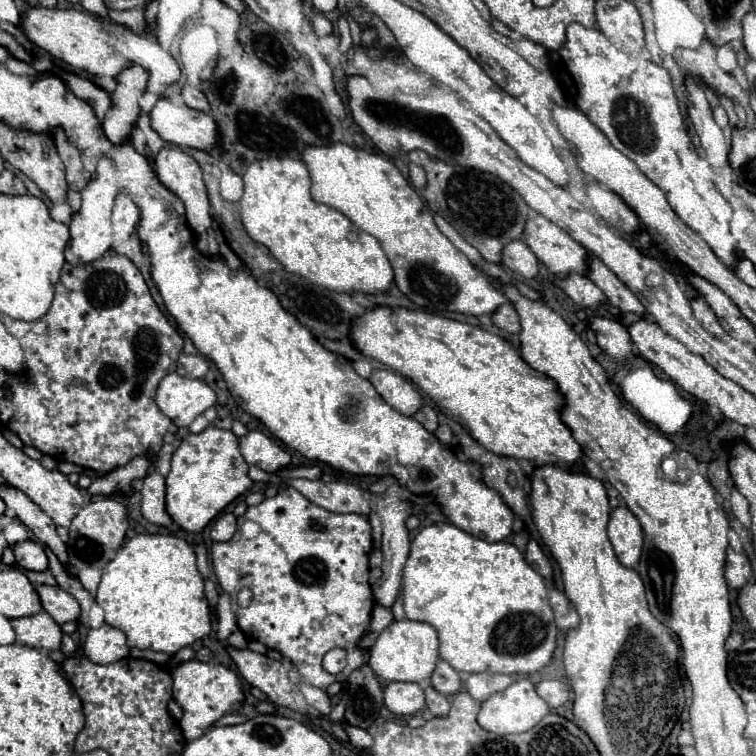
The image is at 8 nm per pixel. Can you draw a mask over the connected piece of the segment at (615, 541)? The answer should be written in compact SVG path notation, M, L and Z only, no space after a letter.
M618 506L610 512L608 538L614 546L618 560L624 566L634 568L642 550L642 528L636 516L626 506Z

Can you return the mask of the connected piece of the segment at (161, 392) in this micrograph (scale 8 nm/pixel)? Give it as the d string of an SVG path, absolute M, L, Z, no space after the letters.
M176 372L168 374L156 390L158 408L178 428L188 428L192 420L200 416L206 408L214 406L214 402L216 392L204 380L184 378Z

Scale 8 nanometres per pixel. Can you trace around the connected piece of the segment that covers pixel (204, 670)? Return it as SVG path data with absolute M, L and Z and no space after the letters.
M190 660L172 668L170 672L174 678L174 700L184 710L180 728L186 740L200 738L218 718L222 718L224 714L230 714L234 708L238 708L244 702L244 692L242 692L238 676L220 664Z

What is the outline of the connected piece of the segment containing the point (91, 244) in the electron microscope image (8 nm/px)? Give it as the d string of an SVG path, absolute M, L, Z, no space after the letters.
M100 156L98 160L98 168L96 168L96 178L88 180L88 184L84 186L84 190L80 190L82 194L82 204L80 210L76 214L72 214L70 220L70 246L66 252L66 262L68 264L90 264L98 258L102 258L110 248L112 248L112 206L114 206L114 198L118 194L118 186L114 184L112 178L114 166L112 160L106 156Z

